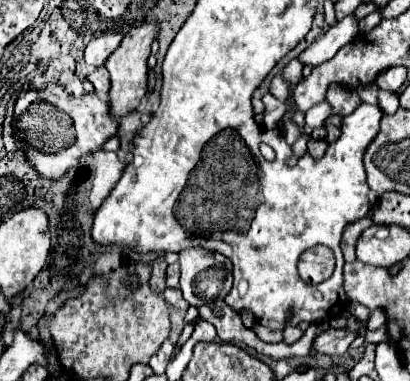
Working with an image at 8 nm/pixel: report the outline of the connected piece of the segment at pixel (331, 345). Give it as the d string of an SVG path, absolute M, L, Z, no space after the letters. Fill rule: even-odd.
M350 319L346 327L342 329L326 329L322 331L316 339L314 339L314 347L318 353L326 353L326 355L344 355L346 349L350 347L350 343L360 335L360 329L366 327L368 321L358 321L358 319Z

